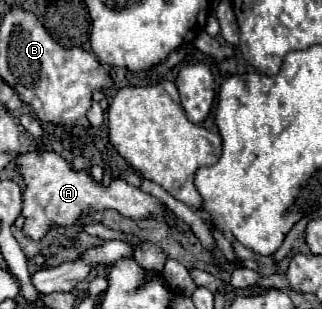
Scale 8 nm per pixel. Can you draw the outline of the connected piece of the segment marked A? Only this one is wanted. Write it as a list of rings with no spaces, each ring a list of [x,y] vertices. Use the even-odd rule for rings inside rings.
[[[55,151],[49,153],[25,153],[17,157],[17,163],[23,173],[25,191],[23,191],[23,215],[25,225],[23,231],[31,239],[43,239],[51,225],[73,225],[81,215],[87,211],[101,211],[101,209],[115,209],[121,215],[139,221],[153,215],[165,215],[167,207],[157,197],[143,193],[139,187],[131,187],[121,179],[111,181],[109,189],[101,183],[95,183],[91,175],[85,171],[73,171],[71,165]]]

